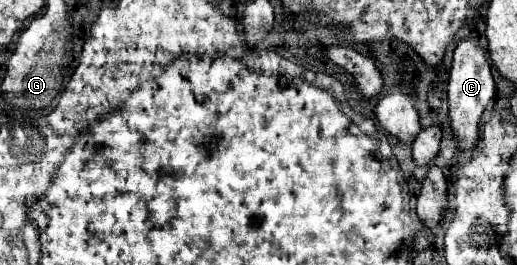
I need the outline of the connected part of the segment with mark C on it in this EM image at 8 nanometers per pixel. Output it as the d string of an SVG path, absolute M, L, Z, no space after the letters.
M464 37L458 47L454 49L454 63L450 69L448 81L448 105L450 105L450 123L456 139L460 141L460 151L472 149L478 139L478 123L488 105L494 97L494 79L490 73L490 63L486 51L478 45L476 37Z

